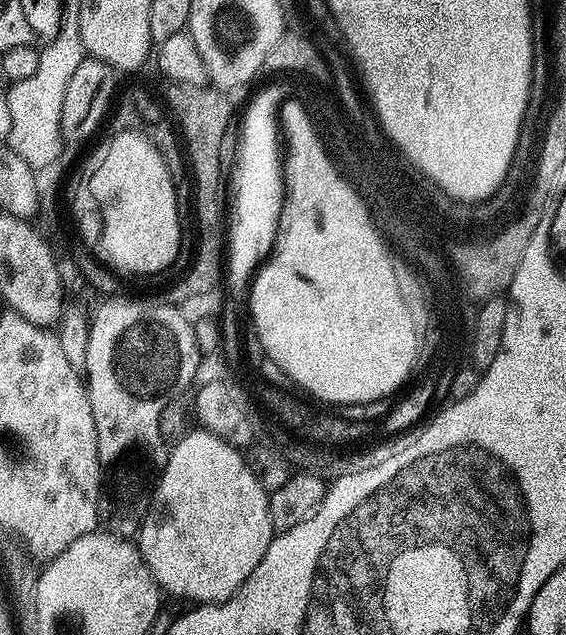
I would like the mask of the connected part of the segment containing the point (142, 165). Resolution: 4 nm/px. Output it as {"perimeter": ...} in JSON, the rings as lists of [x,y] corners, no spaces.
{"perimeter":[[[124,130],[110,138],[111,144],[98,156],[103,167],[95,171],[95,183],[91,183],[95,195],[99,195],[99,203],[103,203],[103,215],[107,215],[107,235],[103,235],[103,243],[107,243],[107,251],[116,259],[120,272],[146,277],[166,271],[178,255],[181,236],[178,201],[169,169],[143,133]]]}

